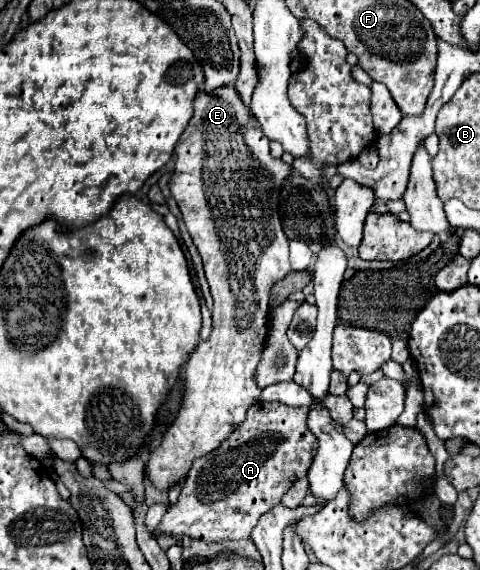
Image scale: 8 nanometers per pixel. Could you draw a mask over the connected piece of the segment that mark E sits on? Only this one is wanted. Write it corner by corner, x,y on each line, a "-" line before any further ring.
222,85
214,93
196,93
194,115
176,143
176,167
168,187
204,263
206,279
214,297
214,329
210,339
198,343
190,355
184,369
182,407
168,427
160,447
150,451
150,459
144,467
144,473
156,489
170,489
178,481
186,479
192,461
214,451
244,421
248,407
260,401
260,387
256,385
254,375
270,329
270,289
292,271
288,259
288,237
282,231
280,215
272,211
272,205
274,197
278,197
278,187
282,187
292,173
292,165
270,155
270,139
260,131
256,117
242,103
234,85

